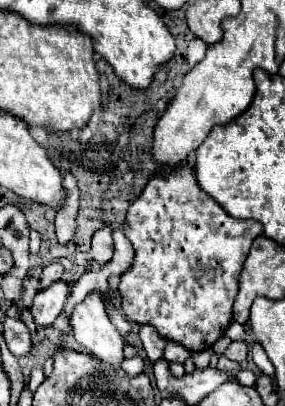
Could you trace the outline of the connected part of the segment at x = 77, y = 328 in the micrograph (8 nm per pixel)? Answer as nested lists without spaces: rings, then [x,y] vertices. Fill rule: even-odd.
[[[100,295],[86,297],[70,319],[74,339],[98,361],[120,367],[124,357],[124,339],[108,319]]]

